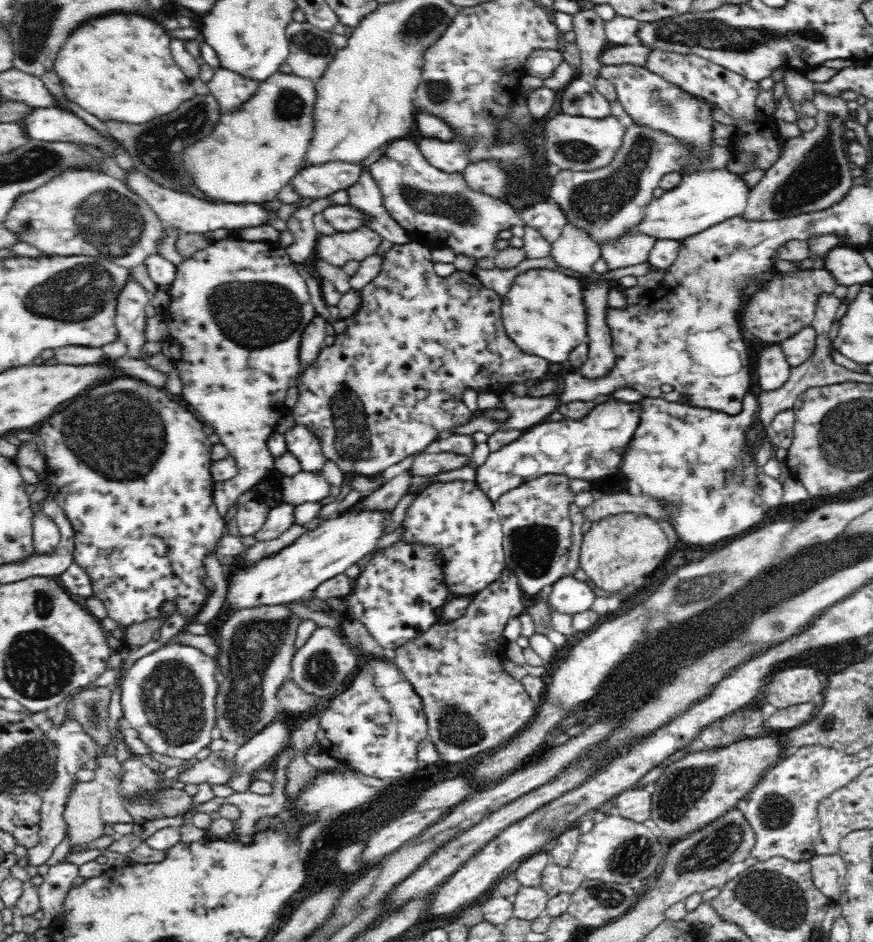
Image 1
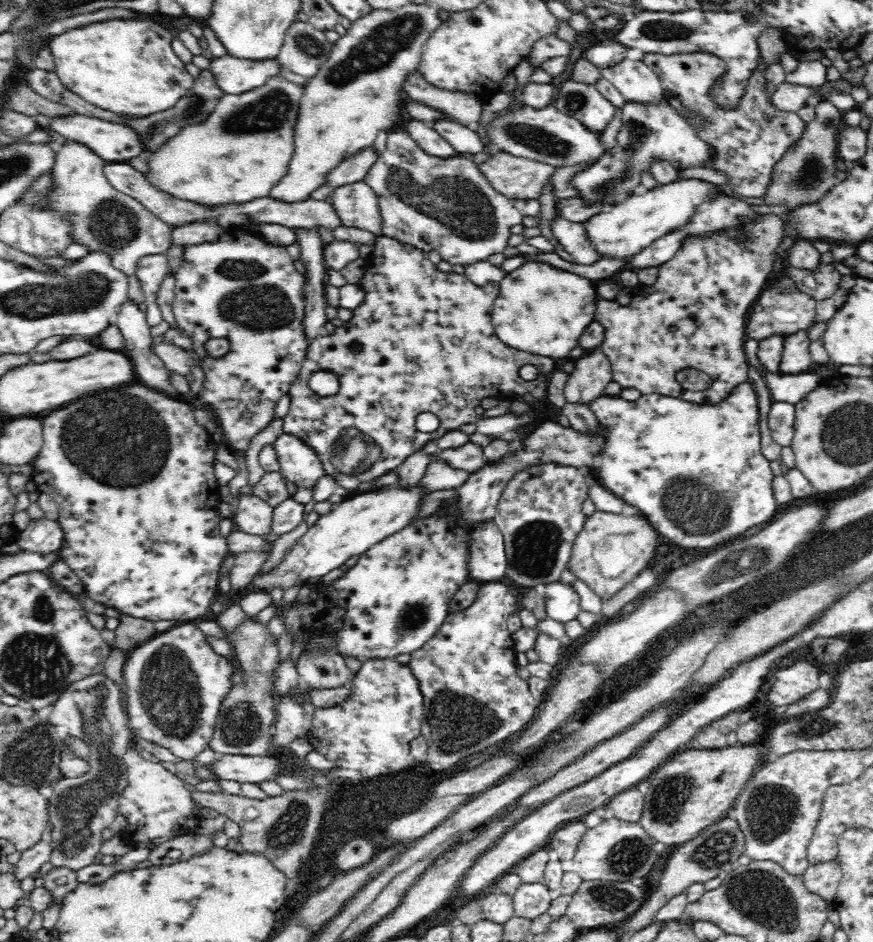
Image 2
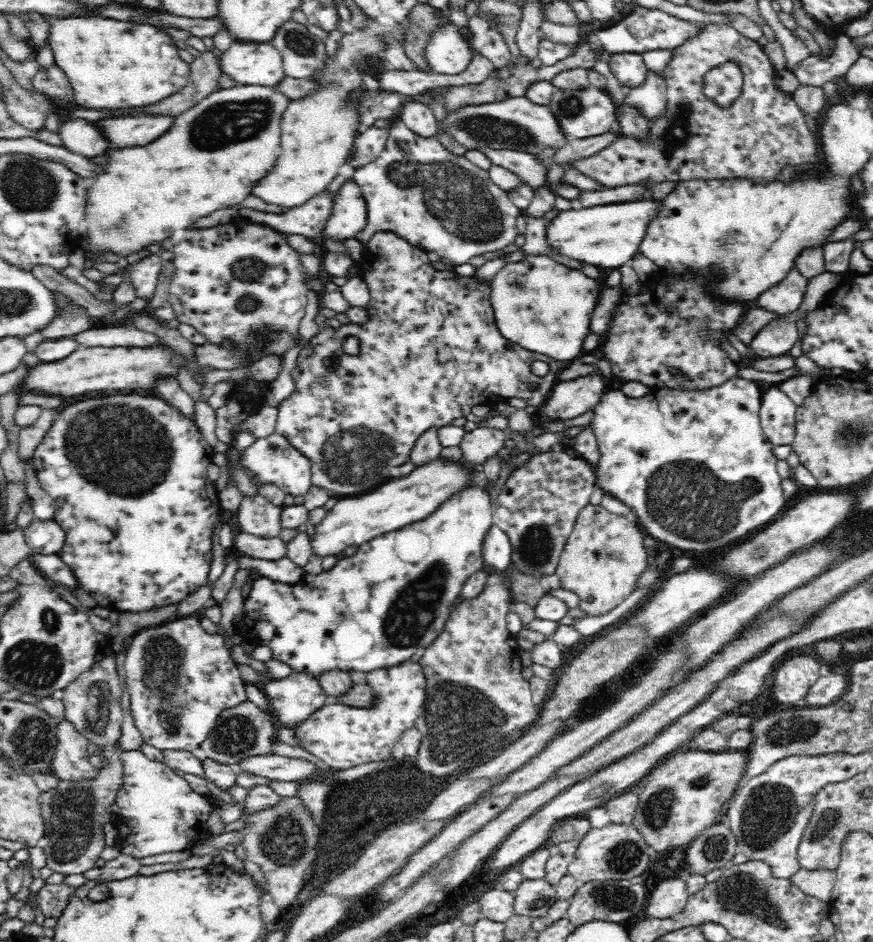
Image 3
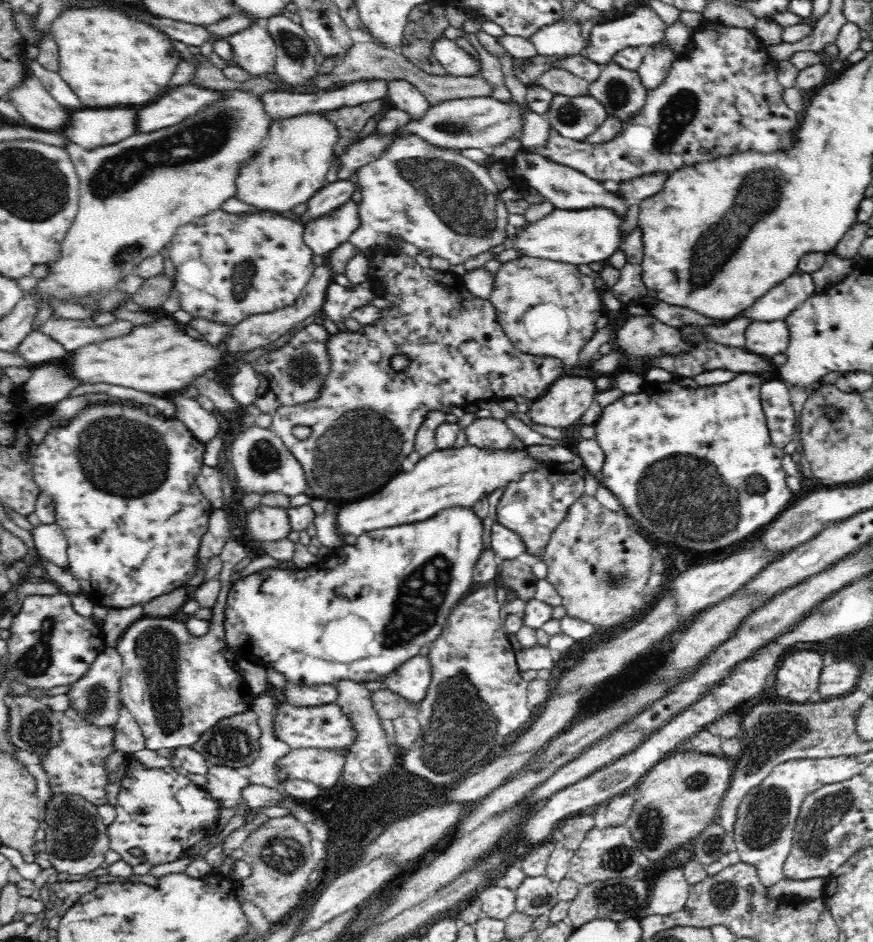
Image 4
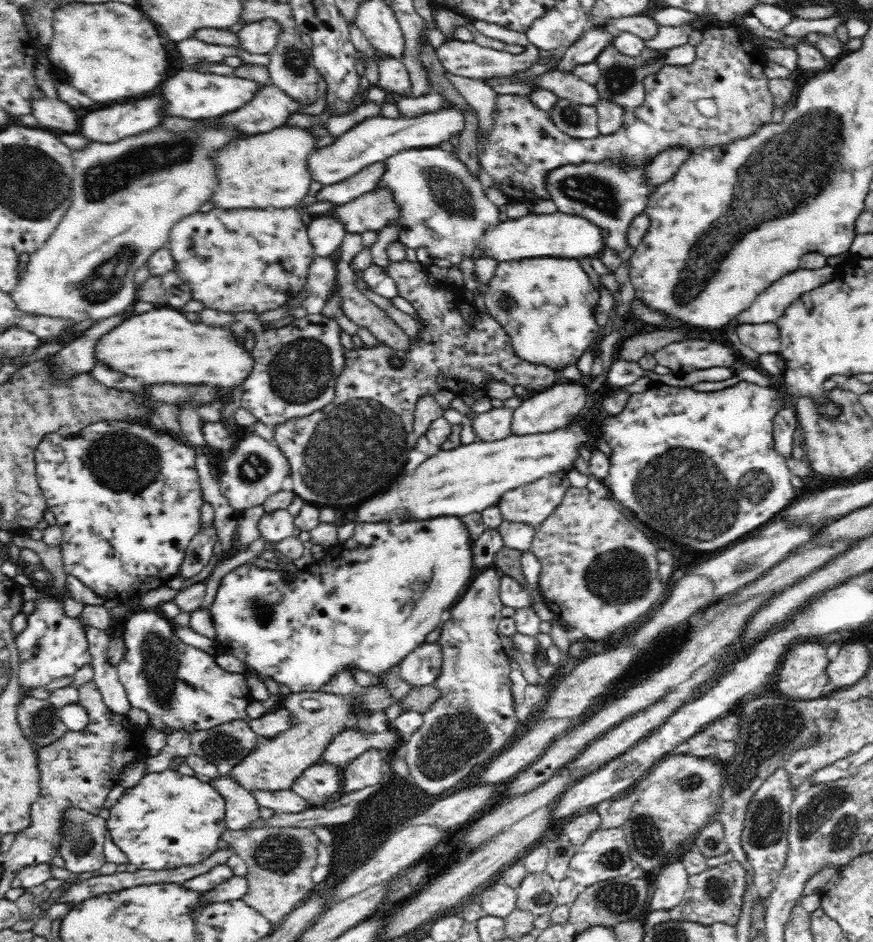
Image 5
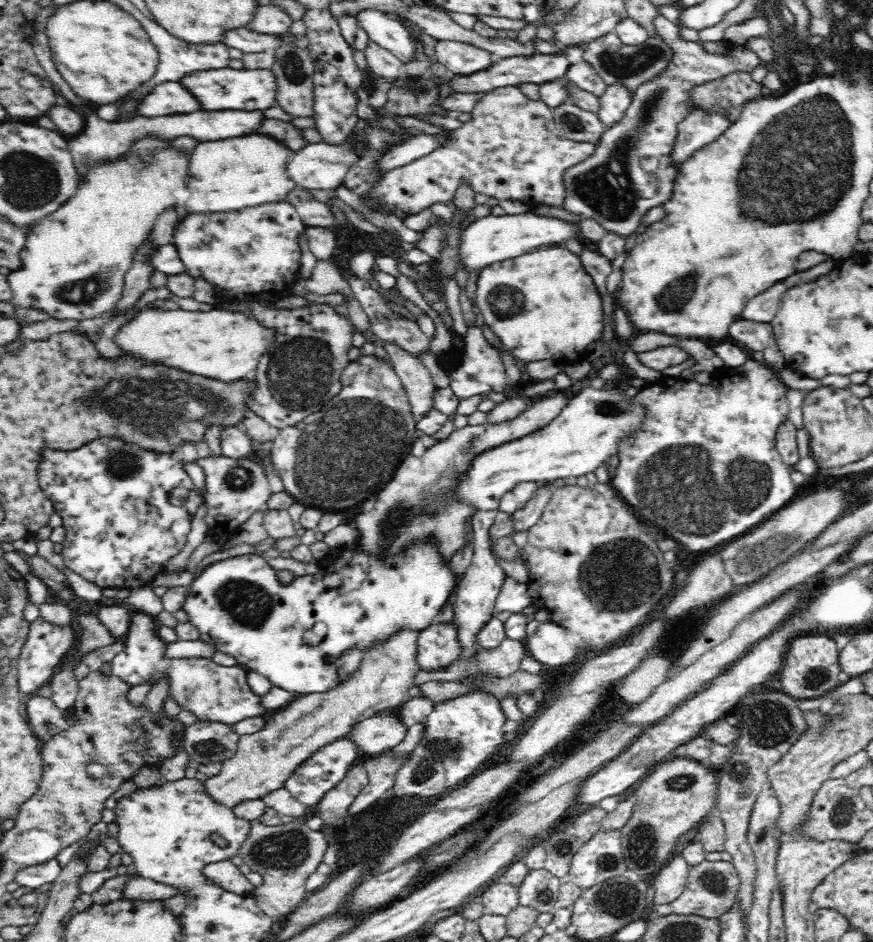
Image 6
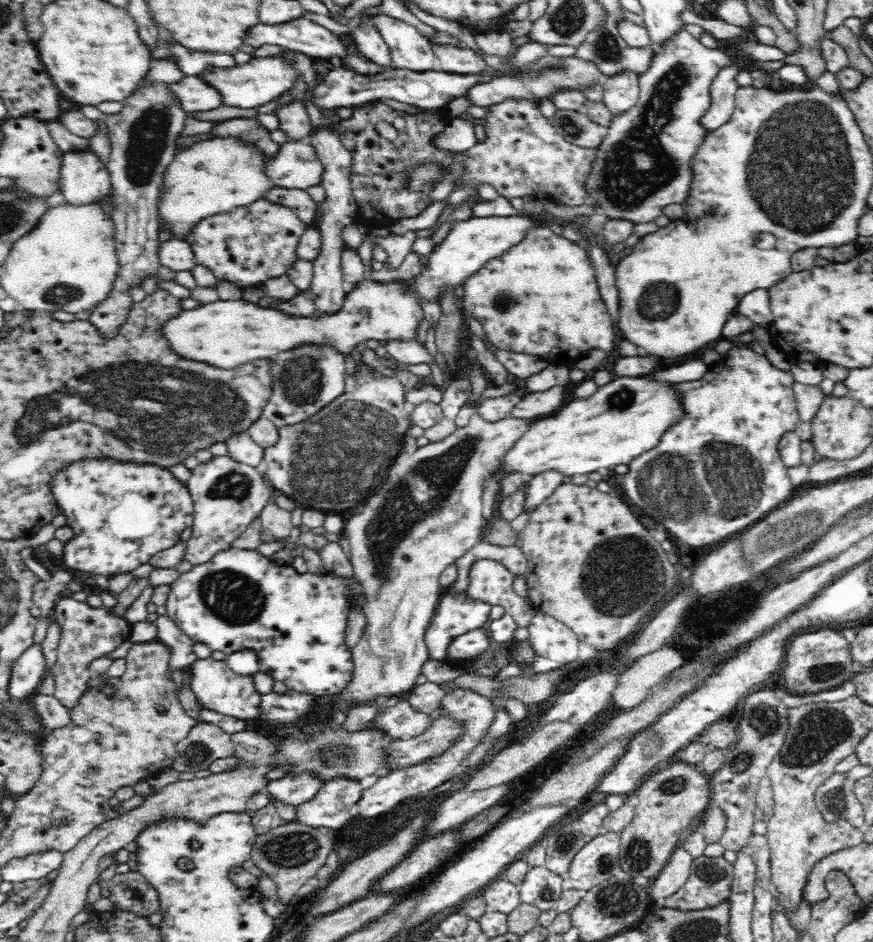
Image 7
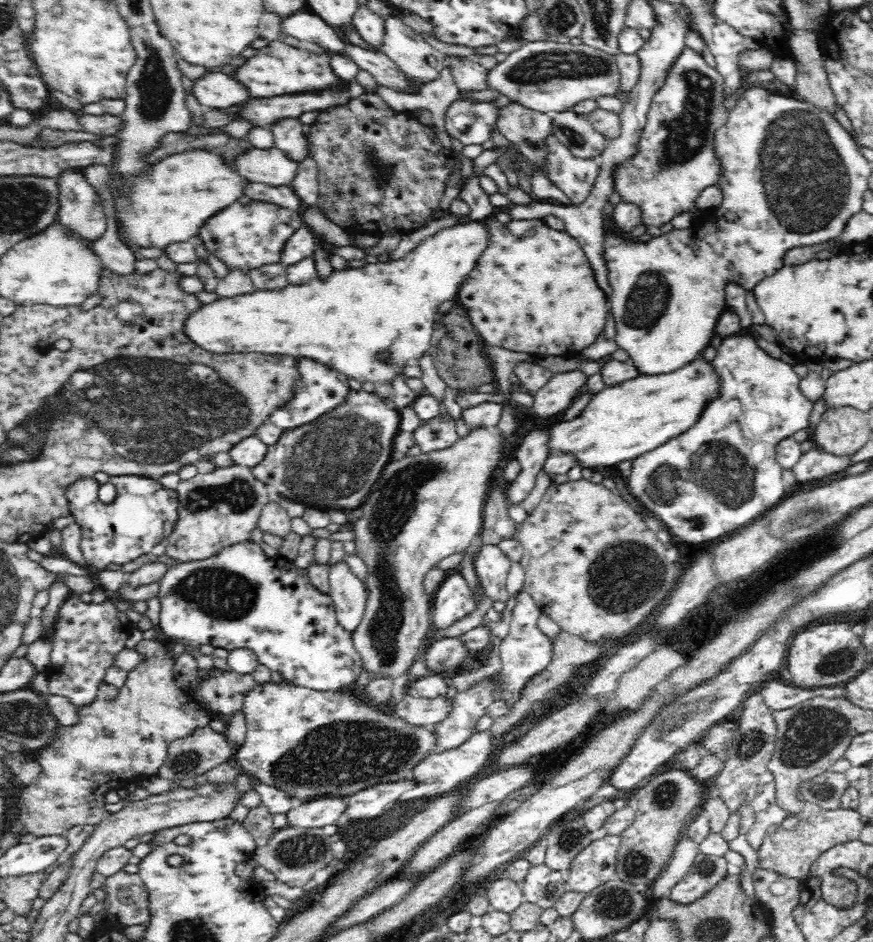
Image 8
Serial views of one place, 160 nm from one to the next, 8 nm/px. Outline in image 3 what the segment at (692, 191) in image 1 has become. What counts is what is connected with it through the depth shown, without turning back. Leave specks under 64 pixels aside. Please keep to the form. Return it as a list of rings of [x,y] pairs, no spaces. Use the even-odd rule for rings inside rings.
[[[648,195],[636,202],[577,206],[559,211],[546,228],[546,245],[550,254],[558,254],[597,268],[620,268],[632,262],[646,234],[646,226],[657,209],[658,202]]]

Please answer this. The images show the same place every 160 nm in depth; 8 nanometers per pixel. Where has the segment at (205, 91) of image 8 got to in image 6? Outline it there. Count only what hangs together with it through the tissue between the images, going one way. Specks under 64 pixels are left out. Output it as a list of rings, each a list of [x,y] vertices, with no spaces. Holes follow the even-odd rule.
[[[175,81],[156,84],[151,93],[141,100],[135,115],[152,118],[198,110],[202,110],[202,101],[186,89],[182,81]]]

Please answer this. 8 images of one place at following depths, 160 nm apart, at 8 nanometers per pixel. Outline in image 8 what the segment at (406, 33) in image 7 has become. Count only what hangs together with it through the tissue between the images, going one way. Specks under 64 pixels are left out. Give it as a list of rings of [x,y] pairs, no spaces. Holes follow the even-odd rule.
[[[394,14],[385,19],[385,34],[380,50],[417,82],[425,83],[438,78],[447,65],[448,56],[432,48],[427,39],[422,39]]]

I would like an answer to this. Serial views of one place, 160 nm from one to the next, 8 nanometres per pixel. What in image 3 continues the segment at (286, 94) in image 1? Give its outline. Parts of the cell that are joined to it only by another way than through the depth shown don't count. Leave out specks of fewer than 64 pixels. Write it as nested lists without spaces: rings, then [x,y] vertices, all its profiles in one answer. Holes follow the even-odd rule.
[[[238,85],[234,88],[218,89],[206,98],[183,110],[160,138],[146,146],[126,146],[106,149],[104,162],[97,164],[98,170],[90,176],[90,186],[84,211],[84,236],[80,235],[78,248],[84,252],[84,269],[105,264],[102,254],[114,254],[127,258],[140,250],[161,244],[171,238],[176,230],[185,230],[196,220],[242,202],[250,196],[252,180],[264,176],[274,160],[278,158],[280,125],[284,109],[289,100],[273,87],[264,85]]]

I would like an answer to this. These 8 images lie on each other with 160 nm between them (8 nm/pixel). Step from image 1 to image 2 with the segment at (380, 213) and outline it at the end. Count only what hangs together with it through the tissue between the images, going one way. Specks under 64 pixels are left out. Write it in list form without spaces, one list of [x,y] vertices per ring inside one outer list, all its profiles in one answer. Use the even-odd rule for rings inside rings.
[[[363,180],[352,184],[345,184],[332,189],[330,203],[335,215],[338,217],[340,227],[358,228],[372,232],[376,237],[382,236],[381,217],[374,191]]]

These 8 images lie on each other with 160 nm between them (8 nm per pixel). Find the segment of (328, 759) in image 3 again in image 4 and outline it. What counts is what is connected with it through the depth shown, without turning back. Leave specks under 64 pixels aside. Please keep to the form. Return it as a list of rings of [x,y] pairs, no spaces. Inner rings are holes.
[[[414,655],[382,681],[388,685],[390,691],[419,704],[426,696],[431,678],[430,657]],[[280,702],[275,711],[271,731],[274,732],[274,739],[286,743],[291,749],[312,747],[350,750],[354,742],[350,720],[344,712],[337,709],[335,703],[321,706],[293,706],[292,703]]]

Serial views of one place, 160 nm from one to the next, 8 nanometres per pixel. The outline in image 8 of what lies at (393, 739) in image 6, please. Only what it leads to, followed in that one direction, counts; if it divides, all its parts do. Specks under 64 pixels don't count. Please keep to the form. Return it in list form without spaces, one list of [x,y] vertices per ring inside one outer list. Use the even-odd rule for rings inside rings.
[[[409,692],[404,699],[398,704],[394,705],[394,710],[399,716],[402,716],[407,722],[411,724],[418,724],[419,726],[436,725],[443,722],[453,710],[454,699],[448,696],[440,695],[434,698],[428,698],[420,694]]]

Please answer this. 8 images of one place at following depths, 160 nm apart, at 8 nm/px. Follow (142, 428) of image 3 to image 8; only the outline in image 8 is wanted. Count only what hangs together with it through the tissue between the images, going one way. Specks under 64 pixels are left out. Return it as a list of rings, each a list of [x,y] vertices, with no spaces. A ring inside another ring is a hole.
[[[110,476],[117,496],[106,504],[98,498],[100,483],[94,477],[76,480],[66,497],[71,516],[81,529],[80,550],[88,566],[104,570],[110,564],[123,565],[134,557],[150,553],[152,547],[165,539],[174,528],[177,515],[177,494],[156,480],[142,476]]]

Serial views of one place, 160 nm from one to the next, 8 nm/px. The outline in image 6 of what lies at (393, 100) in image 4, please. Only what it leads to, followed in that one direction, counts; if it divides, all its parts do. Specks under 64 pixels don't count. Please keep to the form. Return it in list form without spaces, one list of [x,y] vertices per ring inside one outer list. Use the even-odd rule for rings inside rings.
[[[368,41],[364,48],[370,72],[378,78],[394,81],[406,73],[406,63],[376,42]]]

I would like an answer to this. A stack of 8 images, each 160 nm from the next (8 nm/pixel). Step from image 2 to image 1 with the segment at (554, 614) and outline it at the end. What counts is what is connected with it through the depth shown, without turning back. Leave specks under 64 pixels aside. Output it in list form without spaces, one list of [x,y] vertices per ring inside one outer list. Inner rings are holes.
[[[570,574],[559,578],[545,591],[545,599],[551,610],[570,616],[590,609],[595,598],[588,581],[578,580]]]

